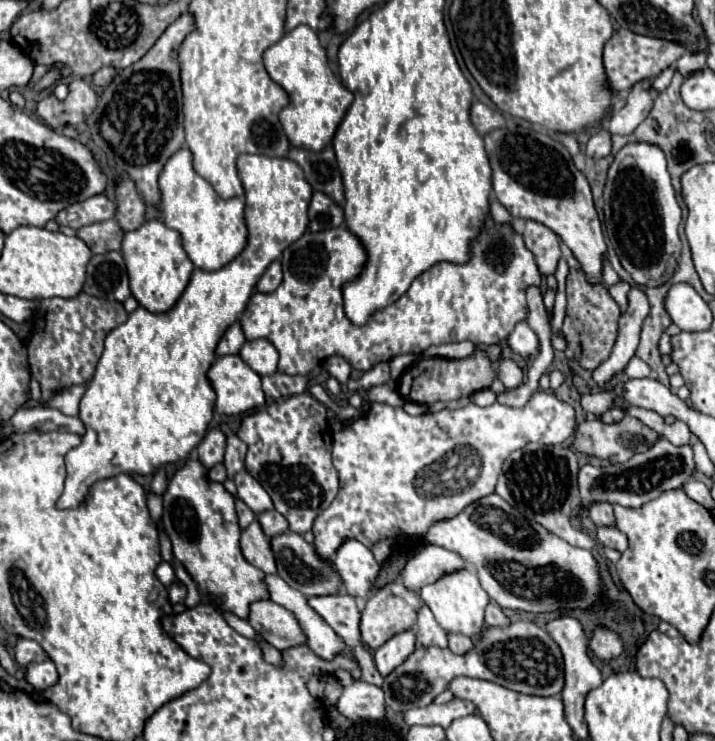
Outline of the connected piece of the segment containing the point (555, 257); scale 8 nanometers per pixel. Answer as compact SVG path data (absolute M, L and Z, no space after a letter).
M528 220L524 228L524 242L528 250L536 256L536 264L544 276L550 276L556 272L558 260L560 260L560 240L552 230L548 230L544 224Z

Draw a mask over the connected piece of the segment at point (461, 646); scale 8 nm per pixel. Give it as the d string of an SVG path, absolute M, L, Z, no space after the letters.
M448 634L448 642L450 642L450 650L456 654L464 654L464 650L470 650L474 646L472 640L464 634Z

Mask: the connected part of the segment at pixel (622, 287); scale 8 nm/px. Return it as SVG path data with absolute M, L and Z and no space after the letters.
M620 282L616 286L610 286L608 292L616 300L616 304L620 306L620 314L624 314L626 308L628 308L628 292L630 292L630 286L626 282Z

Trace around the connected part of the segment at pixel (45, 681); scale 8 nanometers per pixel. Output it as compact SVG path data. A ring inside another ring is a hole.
M52 660L44 662L34 662L32 666L26 668L26 680L32 684L36 690L46 690L58 682L58 672Z

